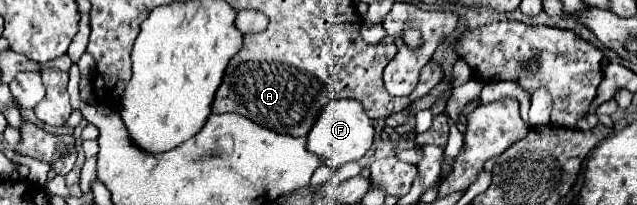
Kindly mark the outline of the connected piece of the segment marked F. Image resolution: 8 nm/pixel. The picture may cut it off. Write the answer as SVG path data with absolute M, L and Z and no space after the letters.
M333 100L323 108L319 114L315 126L311 128L307 136L307 148L323 158L323 164L327 164L331 170L337 170L339 166L347 162L361 160L367 150L373 146L373 120L365 114L361 102L355 100Z

